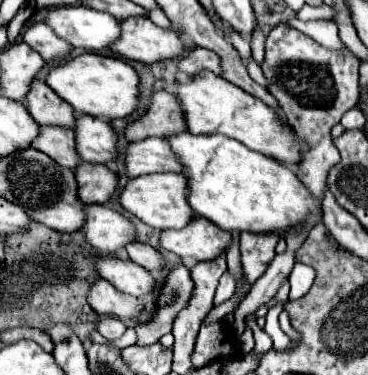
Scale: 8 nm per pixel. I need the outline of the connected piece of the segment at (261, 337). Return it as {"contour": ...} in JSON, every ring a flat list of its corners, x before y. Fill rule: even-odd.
{"contour":[[248,320,248,326,250,326,250,330,254,332,254,340,256,340,256,346,254,346,254,354,264,354,264,352,268,352,270,350,270,336,256,324,256,320]]}

